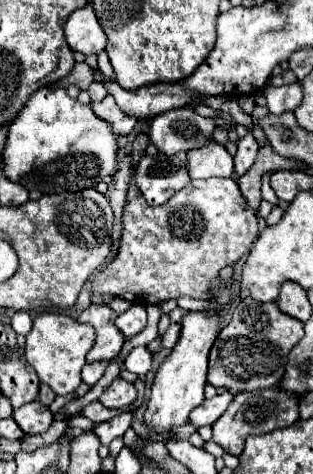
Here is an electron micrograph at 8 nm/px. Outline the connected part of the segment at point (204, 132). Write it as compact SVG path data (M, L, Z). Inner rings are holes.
M176 108L154 116L150 124L150 140L162 154L188 152L200 148L212 140L212 130L216 128L212 118L204 118L190 108Z

